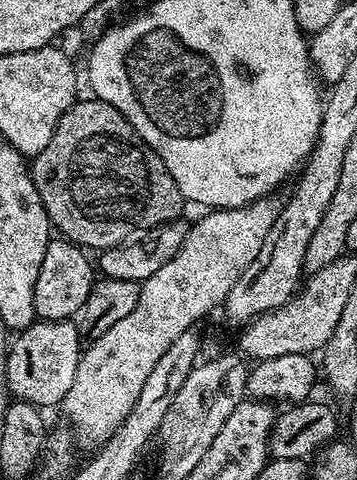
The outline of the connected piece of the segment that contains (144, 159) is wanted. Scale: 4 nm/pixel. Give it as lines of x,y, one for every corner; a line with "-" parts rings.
76,99
57,122
49,146
30,161
29,171
52,225
84,250
117,247
123,241
130,241
137,230
149,230
184,215
183,195
177,182
173,182
173,174
165,170
165,162
161,162
159,155
136,134
120,112
104,100

